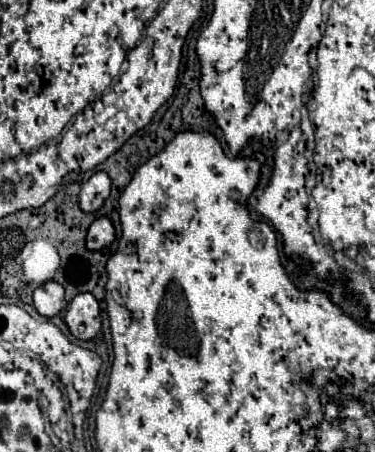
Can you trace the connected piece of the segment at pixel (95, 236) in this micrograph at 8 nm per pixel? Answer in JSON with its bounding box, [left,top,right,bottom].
[87,217,115,251]

